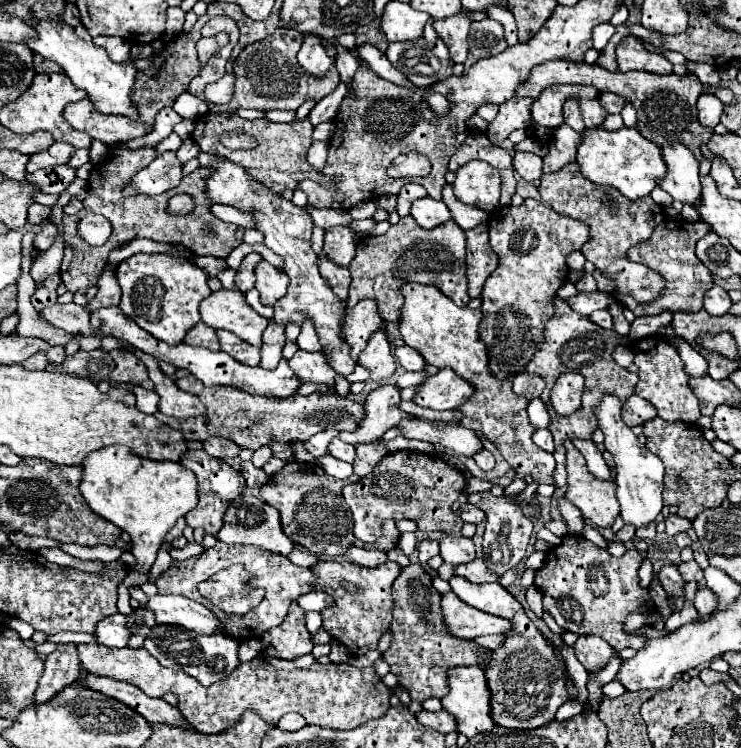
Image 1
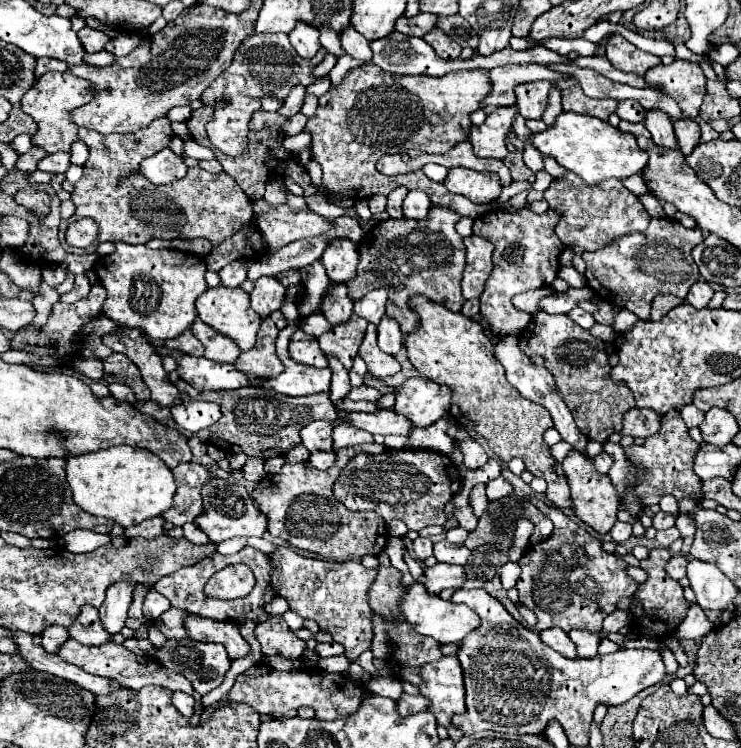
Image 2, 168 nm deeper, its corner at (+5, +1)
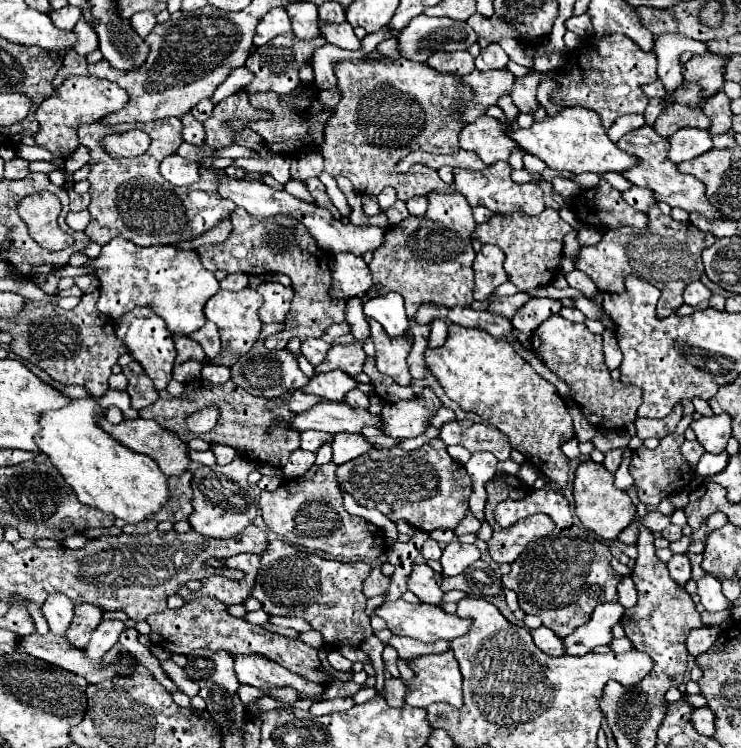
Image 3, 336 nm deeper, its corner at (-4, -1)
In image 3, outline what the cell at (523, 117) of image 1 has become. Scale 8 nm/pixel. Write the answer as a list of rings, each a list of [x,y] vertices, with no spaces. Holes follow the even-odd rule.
[[[483,115],[477,121],[465,125],[459,133],[459,145],[461,149],[473,151],[481,157],[483,163],[491,165],[497,161],[507,161],[511,149],[515,147],[515,141],[511,141],[503,133],[503,125],[493,121],[491,117]]]

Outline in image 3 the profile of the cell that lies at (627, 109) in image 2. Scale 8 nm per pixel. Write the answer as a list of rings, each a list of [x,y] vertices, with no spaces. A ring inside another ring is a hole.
[[[651,99],[649,105],[647,105],[647,109],[645,109],[645,121],[647,121],[647,125],[653,125],[655,119],[661,115],[661,111],[663,111],[661,99]]]

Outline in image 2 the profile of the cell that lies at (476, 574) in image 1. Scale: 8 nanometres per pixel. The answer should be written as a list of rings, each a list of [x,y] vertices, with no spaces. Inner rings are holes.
[[[436,563],[434,567],[426,567],[424,575],[426,575],[424,585],[430,593],[440,593],[446,587],[458,589],[466,581],[464,567],[454,567],[454,565],[446,565],[446,563]]]

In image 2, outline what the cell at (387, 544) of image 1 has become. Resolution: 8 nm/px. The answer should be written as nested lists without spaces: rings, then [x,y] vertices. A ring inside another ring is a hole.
[[[372,443],[372,445],[358,445],[358,447],[344,447],[336,451],[336,465],[330,471],[318,471],[310,463],[286,463],[280,473],[266,475],[258,481],[252,497],[258,503],[258,509],[268,517],[268,531],[274,537],[288,541],[290,545],[314,553],[328,561],[344,561],[344,559],[358,559],[362,555],[378,555],[386,547],[388,531],[384,519],[373,511],[366,515],[358,515],[348,511],[340,501],[334,501],[332,485],[340,477],[346,463],[358,453],[384,453],[386,447]]]

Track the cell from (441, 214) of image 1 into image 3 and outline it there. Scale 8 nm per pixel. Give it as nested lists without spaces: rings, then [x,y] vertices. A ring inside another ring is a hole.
[[[411,197],[405,201],[409,215],[423,215],[427,211],[427,199],[425,197]]]

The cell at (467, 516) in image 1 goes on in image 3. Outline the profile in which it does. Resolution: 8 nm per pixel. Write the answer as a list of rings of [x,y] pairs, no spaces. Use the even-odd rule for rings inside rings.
[[[467,513],[467,517],[453,529],[453,533],[455,535],[465,535],[465,533],[477,533],[479,531],[479,527],[481,527],[481,523],[471,515],[471,513]]]

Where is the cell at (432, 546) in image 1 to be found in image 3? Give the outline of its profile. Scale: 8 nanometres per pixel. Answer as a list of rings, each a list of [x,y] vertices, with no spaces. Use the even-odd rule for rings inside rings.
[[[427,539],[427,541],[423,543],[421,555],[423,555],[425,559],[441,559],[441,547],[437,545],[437,541],[433,541],[433,539]]]

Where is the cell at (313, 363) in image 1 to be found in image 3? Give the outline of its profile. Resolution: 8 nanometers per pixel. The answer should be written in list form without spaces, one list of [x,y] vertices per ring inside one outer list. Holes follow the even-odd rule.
[[[305,339],[299,349],[301,349],[301,355],[305,355],[305,359],[311,365],[319,365],[325,359],[327,351],[331,349],[331,343],[323,341],[323,339]]]

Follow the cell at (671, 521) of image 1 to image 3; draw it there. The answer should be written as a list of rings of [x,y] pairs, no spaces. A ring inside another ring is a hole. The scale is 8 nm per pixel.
[[[653,509],[645,517],[641,517],[641,523],[643,523],[643,527],[647,527],[649,531],[655,533],[655,531],[663,531],[671,523],[671,519],[667,515],[663,515],[663,513]]]

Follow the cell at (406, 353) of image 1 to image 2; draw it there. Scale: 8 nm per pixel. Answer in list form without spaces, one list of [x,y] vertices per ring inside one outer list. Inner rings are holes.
[[[382,317],[380,325],[378,325],[378,345],[382,351],[396,355],[402,349],[402,333],[398,323],[394,323],[394,319],[390,317]]]

